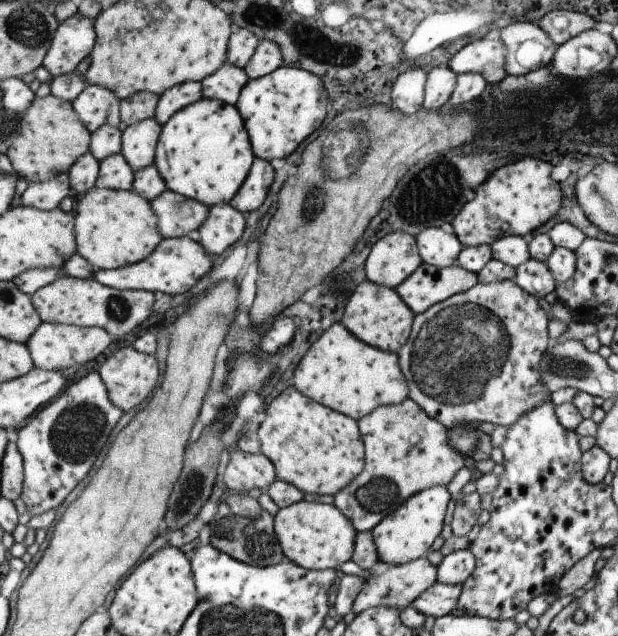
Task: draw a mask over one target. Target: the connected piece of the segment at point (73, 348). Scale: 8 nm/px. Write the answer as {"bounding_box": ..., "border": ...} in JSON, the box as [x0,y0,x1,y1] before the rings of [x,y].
{"bounding_box":[25,322,113,371],"border":[[[41,322],[28,341],[25,342],[30,351],[34,368],[45,371],[59,371],[72,366],[84,366],[89,360],[93,360],[110,346],[113,338],[98,327],[76,327],[74,325],[59,325],[56,323]]]}

